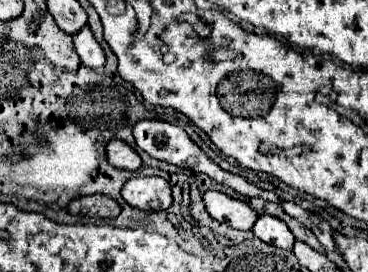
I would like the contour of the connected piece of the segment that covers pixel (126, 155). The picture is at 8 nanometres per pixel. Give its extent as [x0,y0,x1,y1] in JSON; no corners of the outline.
[106,139,142,171]

